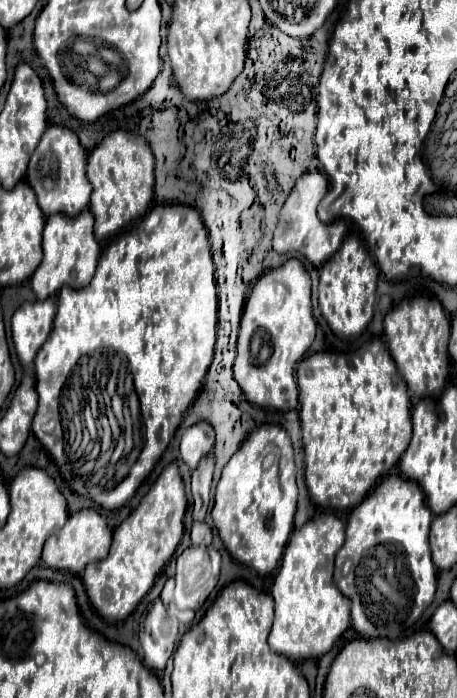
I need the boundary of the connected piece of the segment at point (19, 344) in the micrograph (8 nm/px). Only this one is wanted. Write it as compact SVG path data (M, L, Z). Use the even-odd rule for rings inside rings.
M52 298L44 302L24 302L12 316L12 340L22 366L30 366L38 348L52 332L56 304Z

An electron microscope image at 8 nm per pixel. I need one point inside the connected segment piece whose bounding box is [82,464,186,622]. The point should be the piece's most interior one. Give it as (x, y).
(143, 544)

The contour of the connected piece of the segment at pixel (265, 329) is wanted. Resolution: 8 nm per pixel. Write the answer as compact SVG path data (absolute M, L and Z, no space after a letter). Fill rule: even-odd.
M288 260L282 268L268 270L260 276L260 282L252 286L252 294L244 306L240 336L238 336L238 354L234 360L234 378L244 394L244 400L252 406L264 410L292 410L298 406L298 388L296 388L296 364L304 358L308 348L314 342L316 322L312 316L310 304L310 276L298 260Z

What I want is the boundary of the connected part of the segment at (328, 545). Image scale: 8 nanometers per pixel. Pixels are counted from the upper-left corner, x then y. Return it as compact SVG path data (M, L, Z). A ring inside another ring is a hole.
M318 514L300 530L294 530L272 584L276 616L268 644L276 654L292 662L322 658L350 626L348 598L332 584L334 558L342 544L344 522L334 514Z

